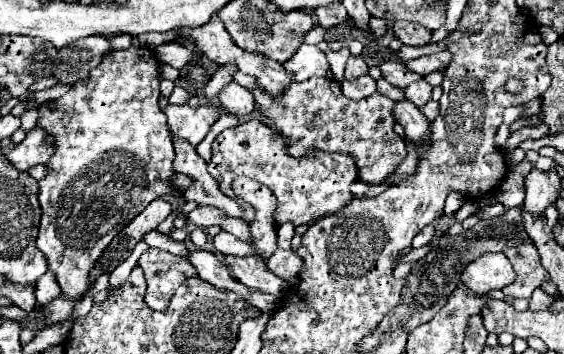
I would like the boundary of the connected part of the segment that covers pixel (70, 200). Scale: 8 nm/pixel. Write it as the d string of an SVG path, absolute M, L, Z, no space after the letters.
M130 46L126 50L110 50L100 66L92 68L88 80L80 80L80 84L74 84L62 98L56 100L54 108L46 104L38 108L38 126L54 134L56 152L50 162L46 162L46 178L38 182L42 220L36 246L40 252L44 252L48 270L56 276L62 294L40 308L44 324L36 328L34 336L72 318L76 302L80 302L88 290L88 276L96 260L102 256L112 238L120 234L120 228L124 228L124 224L128 224L132 216L138 216L152 200L162 198L164 194L176 194L176 190L170 186L174 160L172 134L168 132L166 116L158 106L158 98L160 76L156 54L148 48Z

